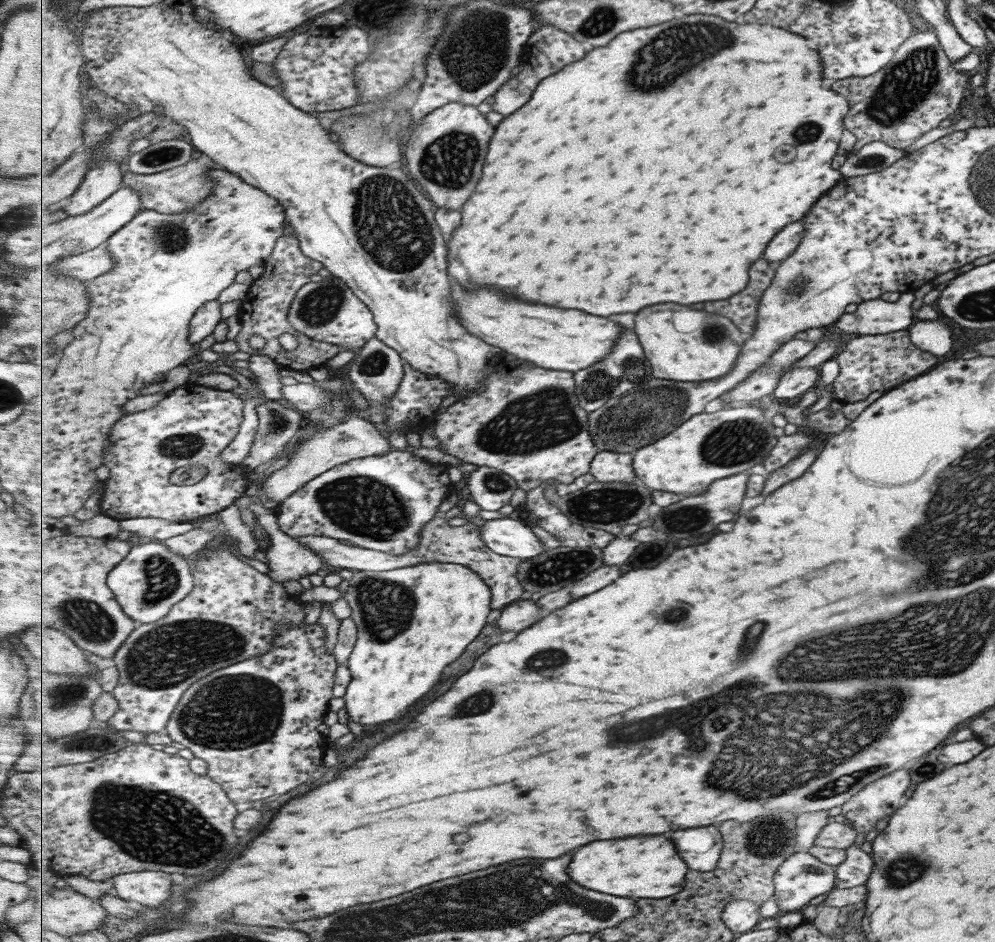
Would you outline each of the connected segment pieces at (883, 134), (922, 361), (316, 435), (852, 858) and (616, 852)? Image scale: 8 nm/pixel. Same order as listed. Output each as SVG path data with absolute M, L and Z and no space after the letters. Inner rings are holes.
M916 30L905 42L897 46L893 58L882 70L877 70L871 76L855 76L834 81L830 89L839 96L847 98L850 108L847 109L844 128L855 137L855 144L850 153L857 152L863 144L879 140L891 146L903 150L913 144L921 134L937 128L937 124L944 118L950 118L958 110L968 74L957 72L951 66L950 60L945 56L941 45L933 30Z
M906 330L887 334L857 335L844 344L845 349L833 358L838 364L838 373L832 387L835 400L850 403L863 400L867 395L880 395L894 389L902 382L927 372L935 366L937 356L919 350L908 337Z
M349 410L346 414L336 418L341 418L341 424L333 428L319 428L319 426L309 428L303 424L301 436L304 440L299 444L295 454L291 456L289 465L268 475L262 482L262 490L267 498L280 504L303 488L307 482L335 466L355 461L355 458L379 457L394 450L388 435L377 430L371 421L359 417L355 410Z
M854 843L847 847L845 852L843 862L834 867L837 877L835 888L844 889L865 884L873 867L870 853L865 853Z
M663 834L591 842L575 854L569 870L569 874L579 884L591 890L615 896L637 896L636 899L639 900L667 898L679 894L685 888L687 872L687 862L679 856L677 846Z

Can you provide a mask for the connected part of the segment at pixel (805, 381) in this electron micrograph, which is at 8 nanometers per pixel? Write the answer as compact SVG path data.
M816 367L793 368L781 376L773 398L781 402L791 400L791 398L799 398L801 394L812 389L817 378L819 378L819 373Z

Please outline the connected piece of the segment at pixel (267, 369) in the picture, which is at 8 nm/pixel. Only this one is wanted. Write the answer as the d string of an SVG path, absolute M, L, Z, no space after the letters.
M253 354L248 362L249 369L257 376L262 395L271 400L284 401L283 381L281 381L281 367L269 356Z

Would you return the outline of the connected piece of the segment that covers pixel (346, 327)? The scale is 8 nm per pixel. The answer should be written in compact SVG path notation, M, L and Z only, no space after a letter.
M333 276L303 285L291 304L289 318L297 331L308 337L339 345L353 352L363 348L378 333L378 323L367 303L344 280Z

